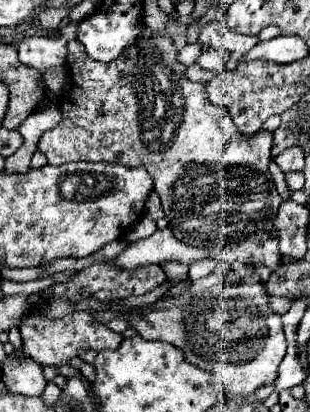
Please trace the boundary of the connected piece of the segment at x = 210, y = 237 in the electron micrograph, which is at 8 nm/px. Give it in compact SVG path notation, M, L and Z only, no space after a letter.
M139 36L135 46L125 48L125 52L109 64L91 60L77 40L71 40L67 50L69 82L63 90L63 120L37 142L37 150L47 156L47 162L55 166L79 160L117 162L129 168L143 166L161 196L169 228L181 242L221 248L251 240L257 246L251 258L261 260L261 264L267 264L265 268L275 272L281 266L281 254L277 240L269 238L269 230L273 228L271 222L281 204L281 196L277 196L275 182L269 174L273 132L259 130L255 136L243 136L235 130L229 136L229 126L233 126L229 112L209 102L205 84L191 82L185 76L187 68L179 62L175 44L167 36Z

